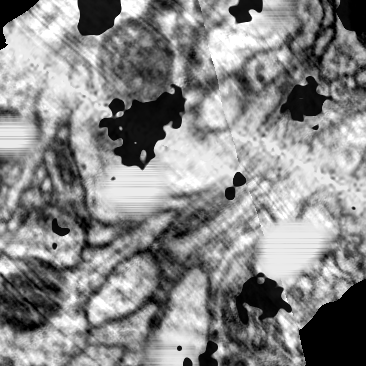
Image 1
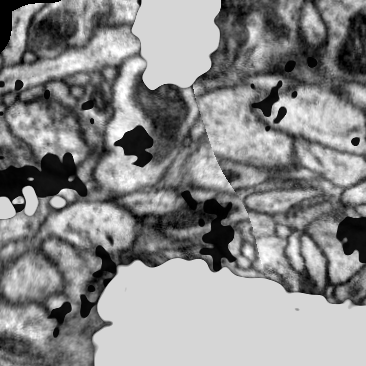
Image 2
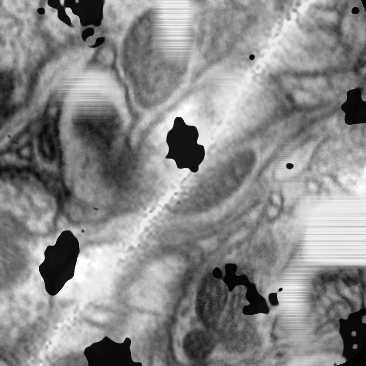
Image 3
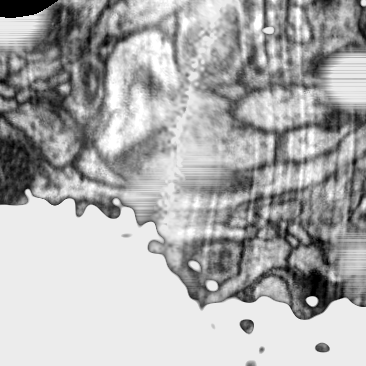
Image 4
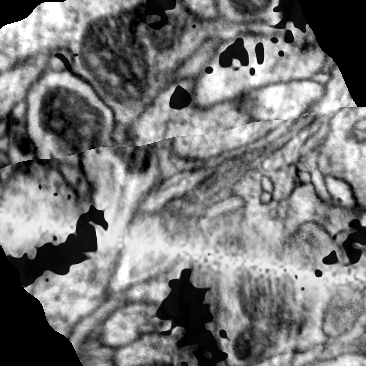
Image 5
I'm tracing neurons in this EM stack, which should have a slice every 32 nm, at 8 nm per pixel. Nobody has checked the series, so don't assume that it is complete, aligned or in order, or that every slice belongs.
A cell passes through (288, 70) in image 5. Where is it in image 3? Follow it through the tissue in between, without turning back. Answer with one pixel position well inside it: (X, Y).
(294, 45)

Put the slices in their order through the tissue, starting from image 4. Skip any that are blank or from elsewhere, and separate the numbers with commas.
4, 1, 3, 2, 5

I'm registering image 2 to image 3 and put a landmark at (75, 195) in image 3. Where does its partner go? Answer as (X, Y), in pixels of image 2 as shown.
(115, 156)

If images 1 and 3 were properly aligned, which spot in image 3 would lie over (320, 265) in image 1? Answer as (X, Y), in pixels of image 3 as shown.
(318, 289)

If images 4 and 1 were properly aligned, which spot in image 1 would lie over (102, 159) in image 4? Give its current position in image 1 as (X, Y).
(107, 220)

